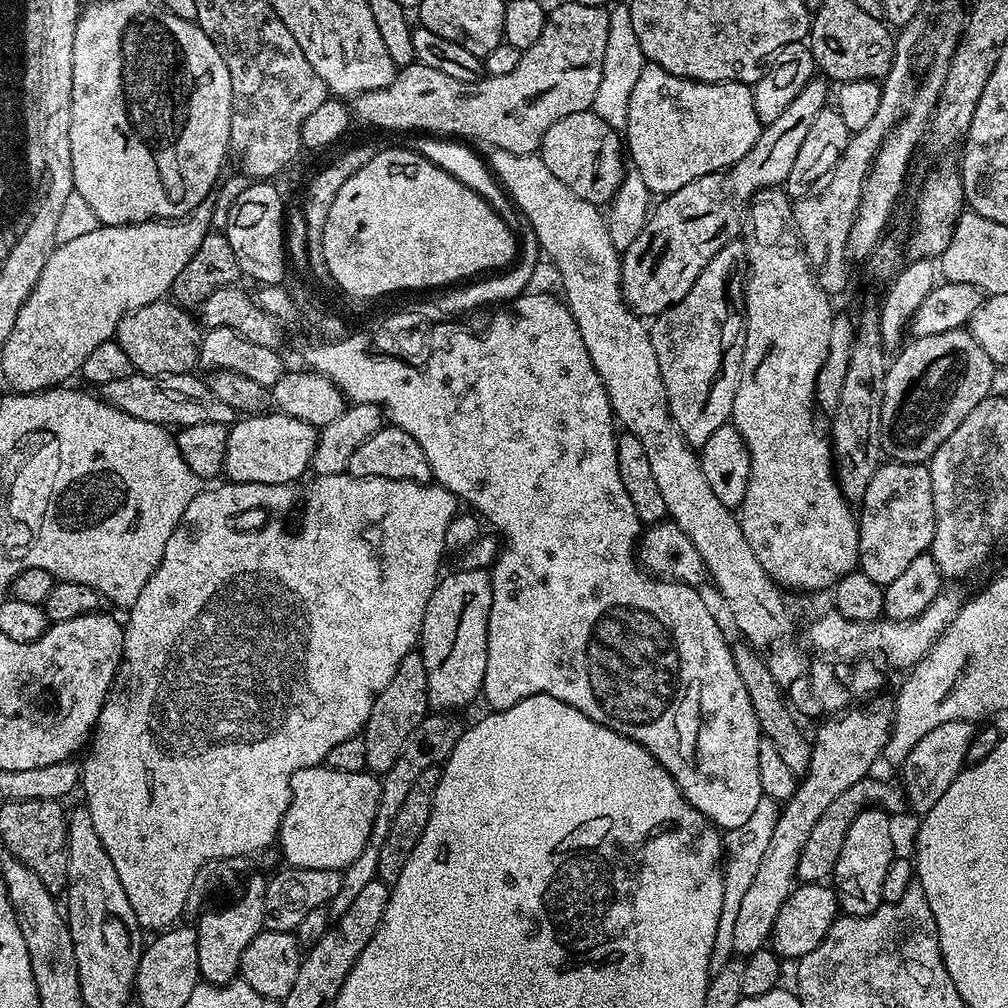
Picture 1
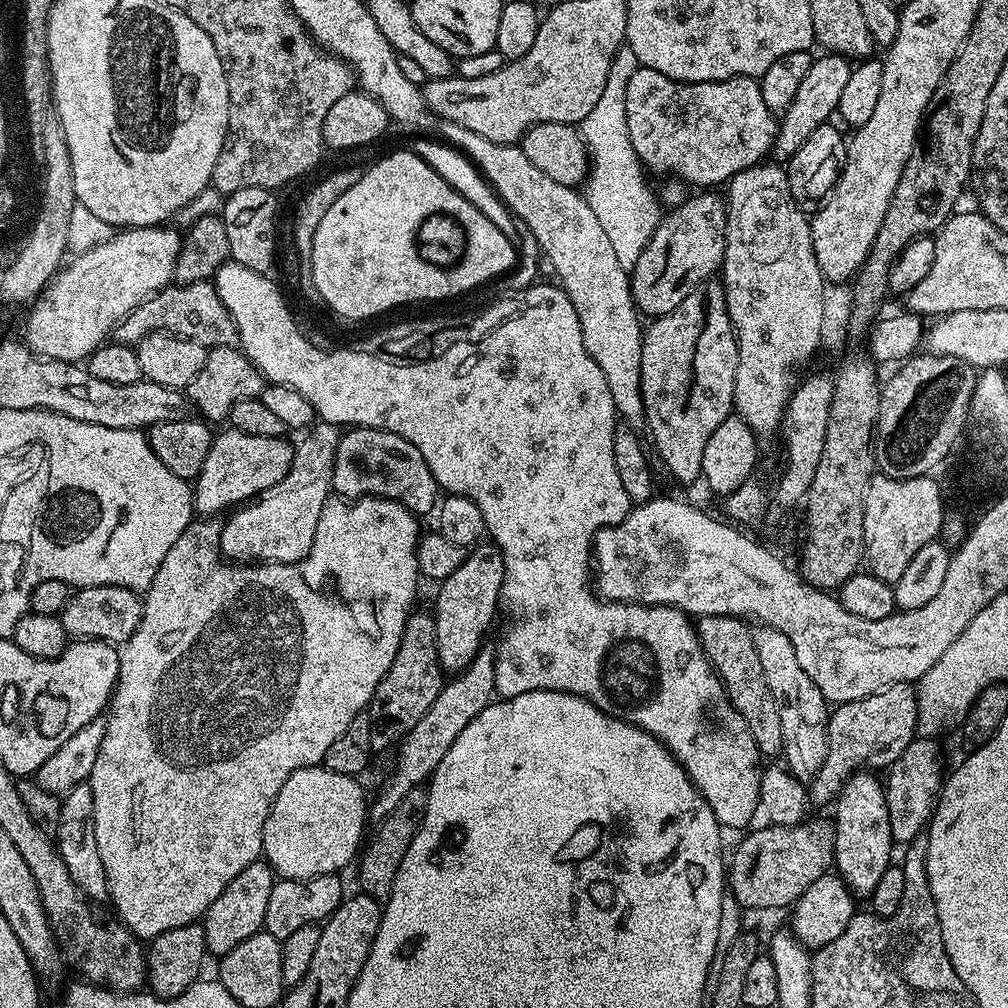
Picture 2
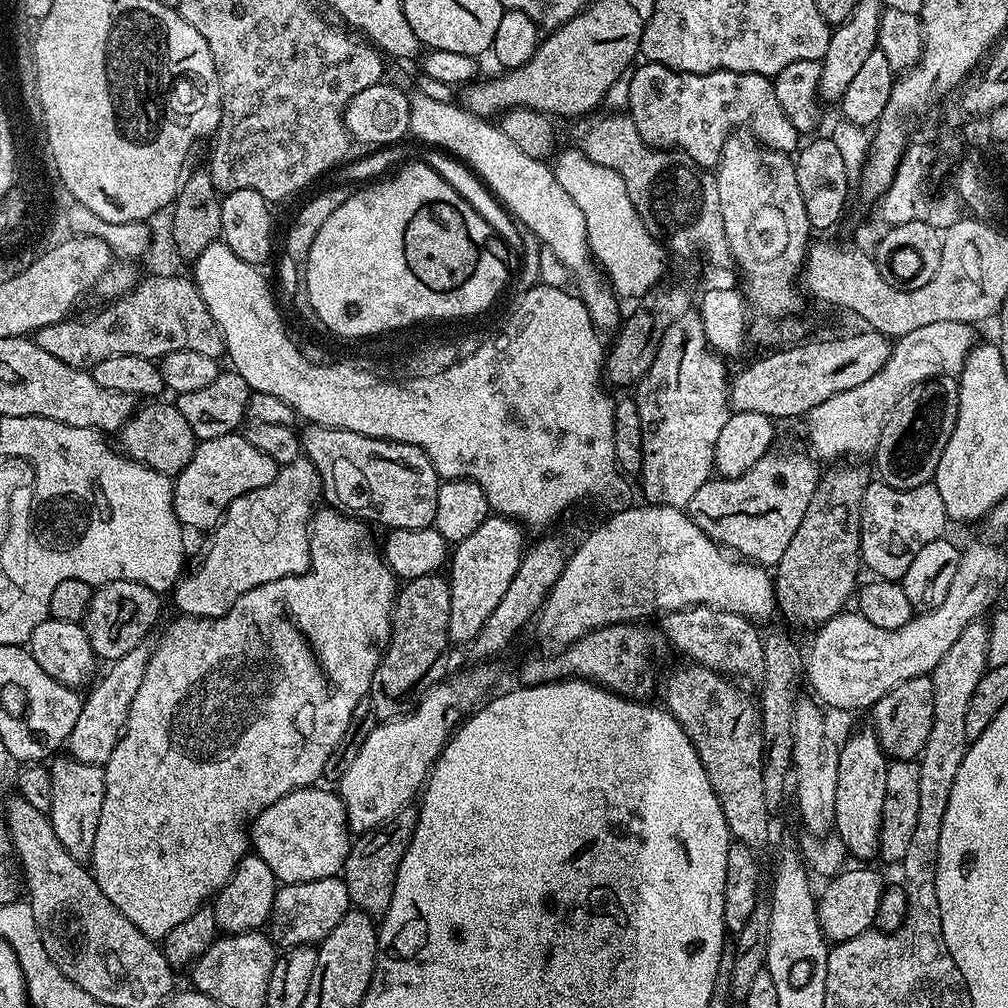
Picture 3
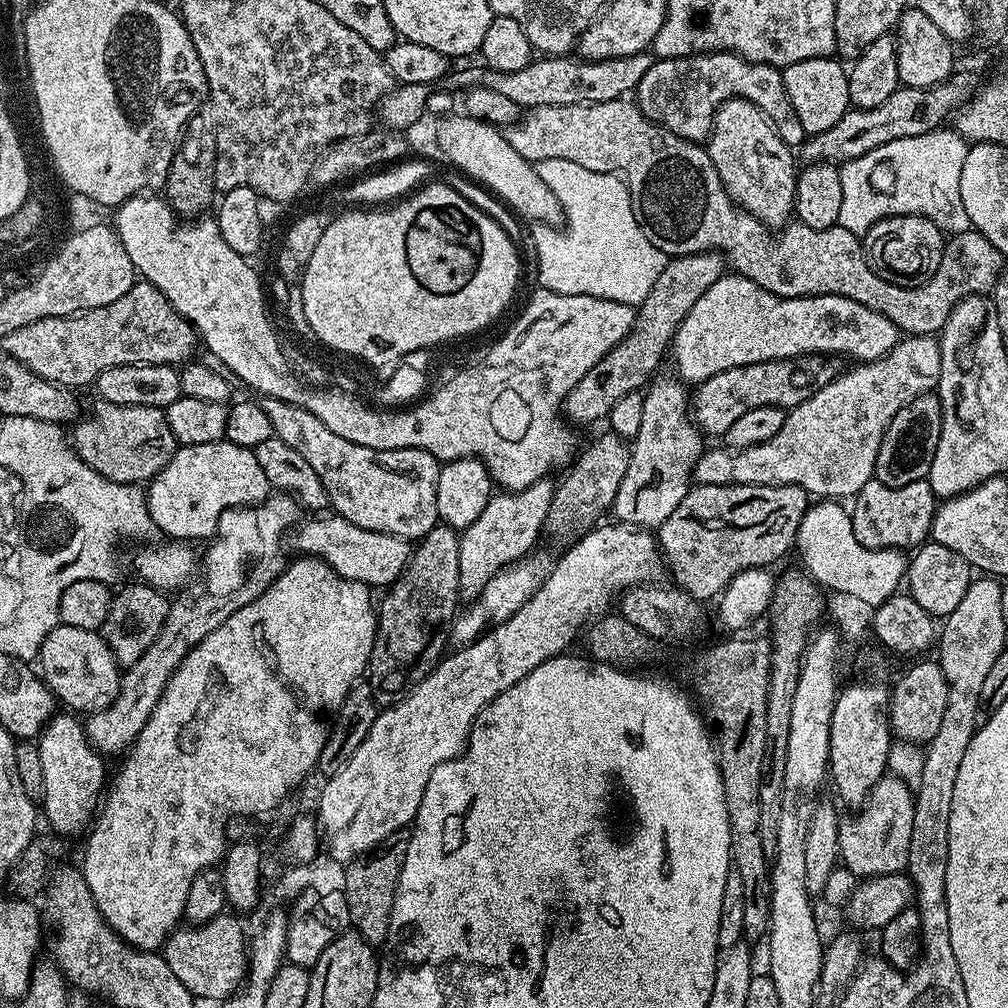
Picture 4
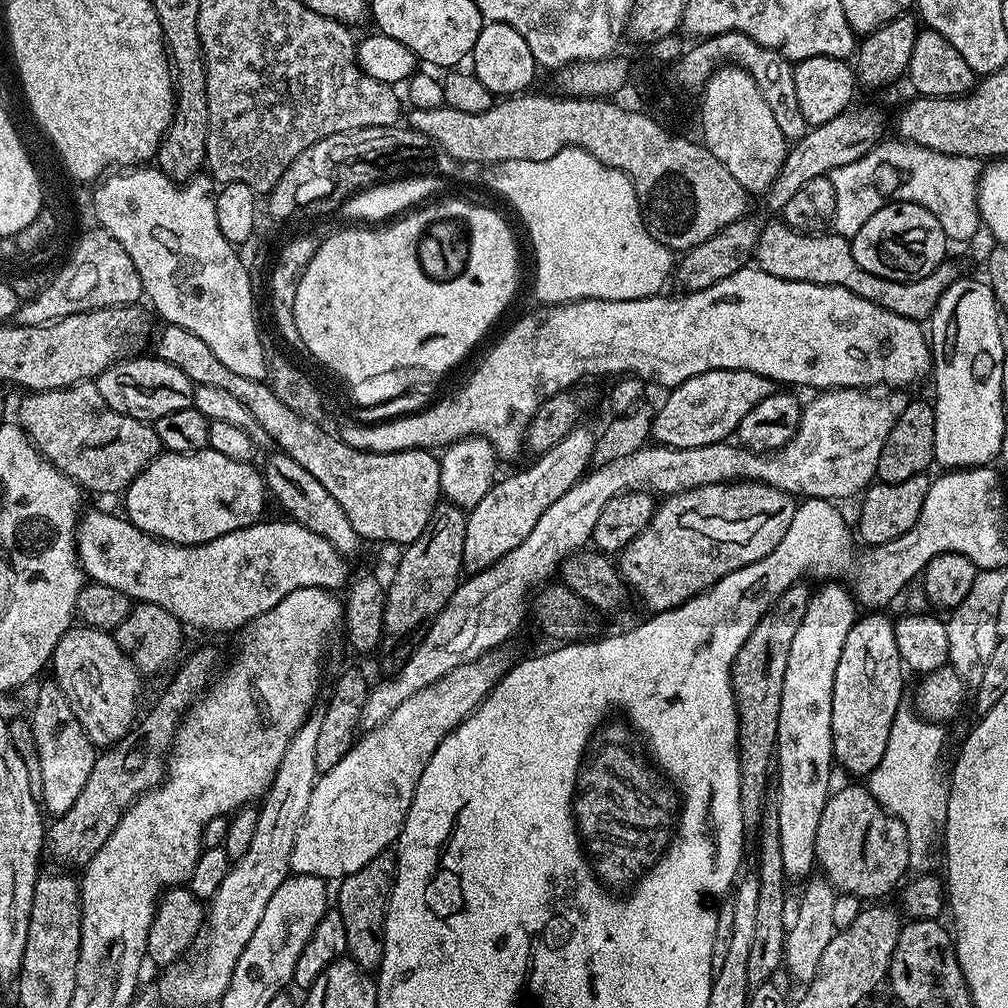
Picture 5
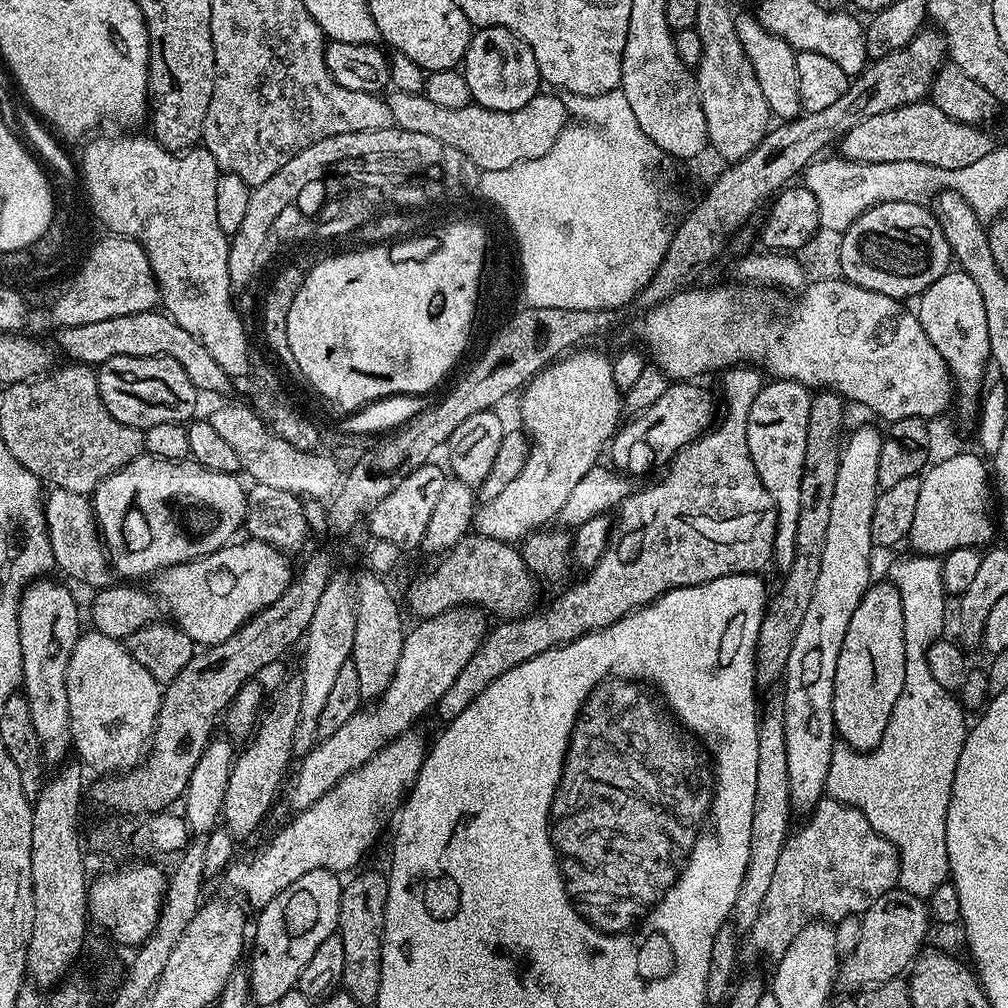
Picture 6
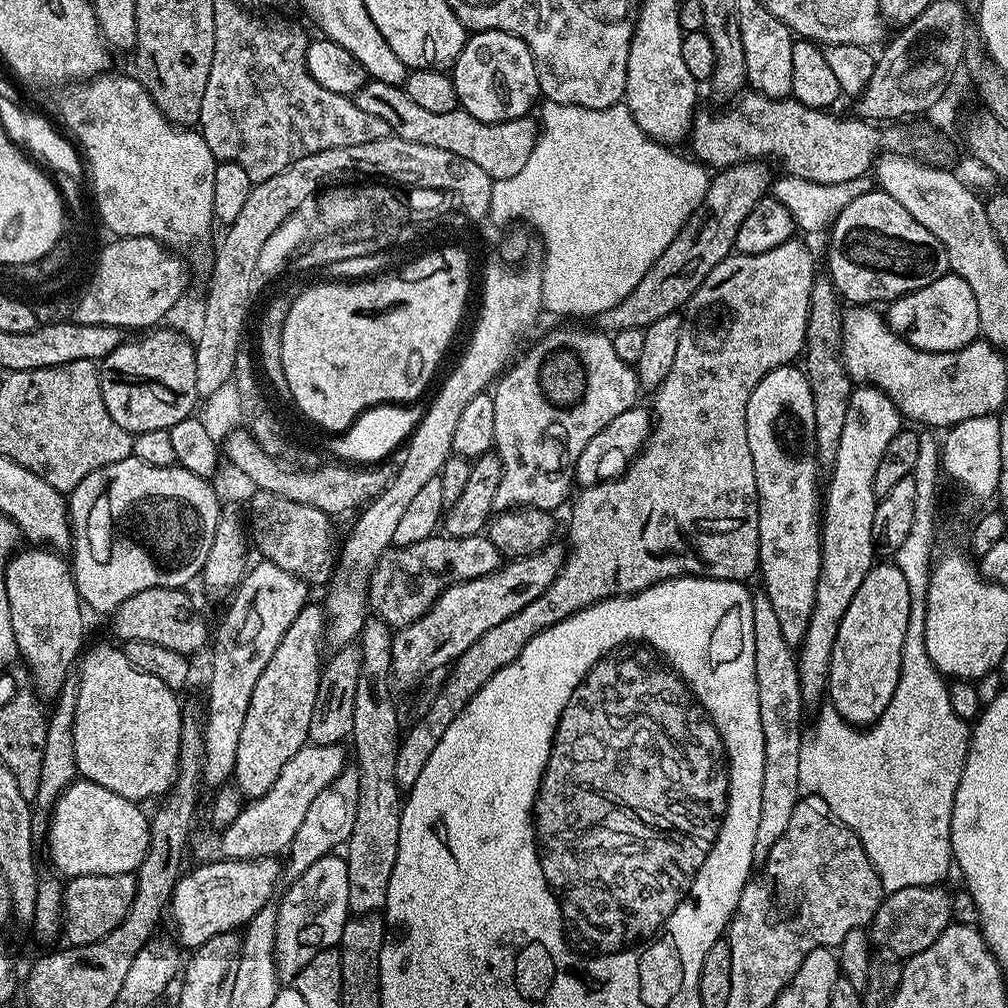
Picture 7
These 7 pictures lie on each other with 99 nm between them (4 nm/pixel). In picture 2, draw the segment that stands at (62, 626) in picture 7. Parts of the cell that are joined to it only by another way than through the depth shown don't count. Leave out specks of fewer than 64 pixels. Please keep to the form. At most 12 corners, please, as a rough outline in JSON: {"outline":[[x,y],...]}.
{"outline":[[87,782],[62,797],[54,843],[74,886],[107,901],[94,794]]}

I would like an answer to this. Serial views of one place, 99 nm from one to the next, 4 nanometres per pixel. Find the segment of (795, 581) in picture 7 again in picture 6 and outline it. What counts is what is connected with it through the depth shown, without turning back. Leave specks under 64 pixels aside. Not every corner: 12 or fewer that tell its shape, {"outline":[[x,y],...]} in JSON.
{"outline":[[773,379],[743,417],[762,486],[784,492],[775,567],[794,562],[813,393]]}

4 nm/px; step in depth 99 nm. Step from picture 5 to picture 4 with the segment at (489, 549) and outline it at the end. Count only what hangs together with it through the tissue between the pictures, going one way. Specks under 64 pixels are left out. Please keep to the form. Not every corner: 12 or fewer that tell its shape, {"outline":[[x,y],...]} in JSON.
{"outline":[[497,491],[459,533],[459,595],[471,602],[523,559],[554,491]]}

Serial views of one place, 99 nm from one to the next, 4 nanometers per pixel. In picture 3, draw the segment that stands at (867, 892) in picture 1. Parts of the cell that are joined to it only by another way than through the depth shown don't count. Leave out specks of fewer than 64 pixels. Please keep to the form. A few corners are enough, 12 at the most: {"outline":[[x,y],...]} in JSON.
{"outline":[[876,733],[839,745],[835,835],[849,857],[880,850],[886,770]]}

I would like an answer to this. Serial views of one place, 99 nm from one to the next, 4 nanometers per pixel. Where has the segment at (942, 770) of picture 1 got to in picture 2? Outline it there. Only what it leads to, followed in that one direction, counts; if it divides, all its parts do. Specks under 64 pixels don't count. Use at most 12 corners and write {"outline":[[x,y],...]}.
{"outline":[[917,738],[883,781],[890,834],[911,844],[942,787],[940,748]]}

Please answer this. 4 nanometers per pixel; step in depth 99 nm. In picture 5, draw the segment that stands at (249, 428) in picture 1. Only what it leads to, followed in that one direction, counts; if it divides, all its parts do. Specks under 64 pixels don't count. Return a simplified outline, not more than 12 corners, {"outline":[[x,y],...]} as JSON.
{"outline":[[207,447],[161,451],[123,515],[171,544],[257,523],[255,463]]}

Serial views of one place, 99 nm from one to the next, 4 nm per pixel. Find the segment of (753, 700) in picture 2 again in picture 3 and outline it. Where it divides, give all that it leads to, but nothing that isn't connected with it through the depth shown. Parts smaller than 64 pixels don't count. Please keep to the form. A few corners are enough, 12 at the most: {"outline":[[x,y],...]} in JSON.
{"outline":[[705,604],[663,613],[691,663],[754,677],[764,641],[753,621]]}

